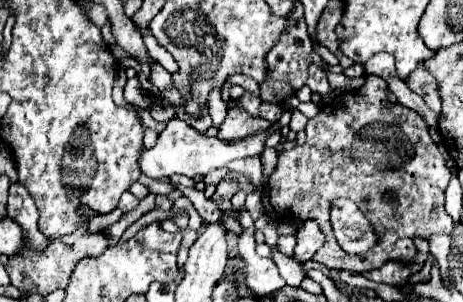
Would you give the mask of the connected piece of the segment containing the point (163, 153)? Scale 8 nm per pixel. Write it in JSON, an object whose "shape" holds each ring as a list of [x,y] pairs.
{"shape":[[[290,112],[282,114],[282,120],[278,124],[272,124],[268,130],[256,132],[244,140],[238,140],[234,144],[224,144],[218,138],[206,138],[204,134],[200,134],[196,128],[188,126],[184,120],[170,120],[168,126],[158,134],[158,140],[152,148],[144,148],[138,154],[138,166],[140,172],[148,178],[170,178],[172,174],[184,174],[192,180],[200,180],[204,174],[208,174],[210,170],[216,168],[224,168],[228,162],[236,160],[236,158],[246,158],[246,156],[256,156],[264,150],[264,142],[272,132],[280,132],[284,126],[288,126],[290,122]]]}

